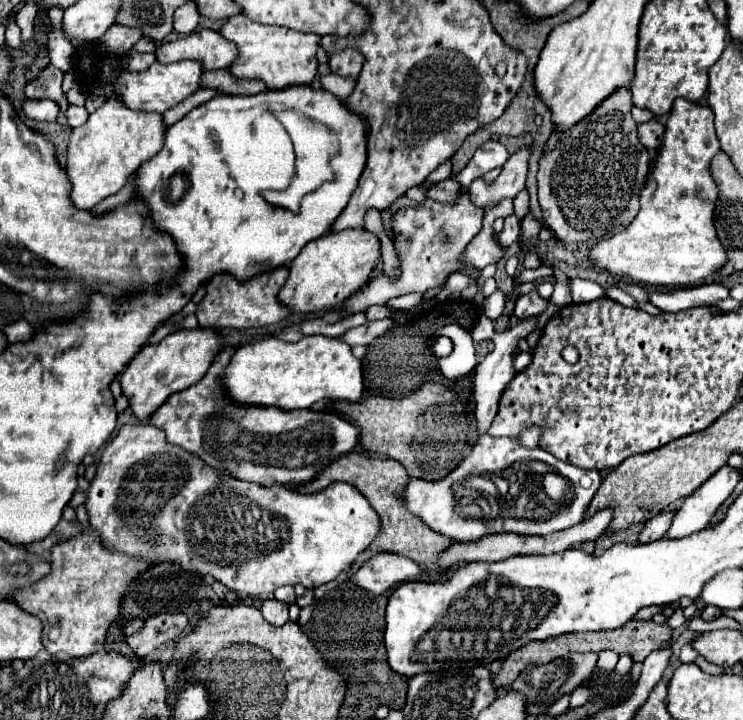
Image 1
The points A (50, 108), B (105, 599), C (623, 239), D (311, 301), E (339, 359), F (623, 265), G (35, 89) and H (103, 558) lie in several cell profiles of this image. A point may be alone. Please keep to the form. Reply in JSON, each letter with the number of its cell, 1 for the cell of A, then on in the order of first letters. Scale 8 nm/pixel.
{"A":1,"B":2,"C":3,"D":4,"E":5,"F":3,"G":6,"H":2}

